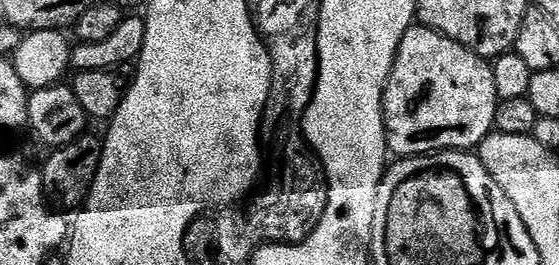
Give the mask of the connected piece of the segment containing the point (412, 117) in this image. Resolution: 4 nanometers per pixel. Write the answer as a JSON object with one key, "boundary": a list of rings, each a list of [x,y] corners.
{"boundary":[[[414,26],[406,30],[394,58],[388,85],[384,88],[384,127],[388,129],[388,151],[393,157],[426,156],[453,150],[476,150],[493,131],[496,122],[496,91],[492,64],[466,46],[446,38],[432,28]]]}

